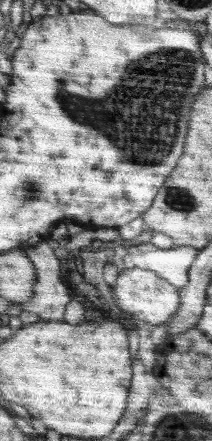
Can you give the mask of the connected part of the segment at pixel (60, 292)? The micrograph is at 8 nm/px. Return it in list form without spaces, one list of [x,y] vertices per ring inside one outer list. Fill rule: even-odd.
[[[44,241],[27,249],[28,256],[36,264],[38,283],[36,295],[21,304],[23,311],[41,315],[45,321],[62,321],[72,303],[70,289],[62,281],[62,263],[54,249]]]

